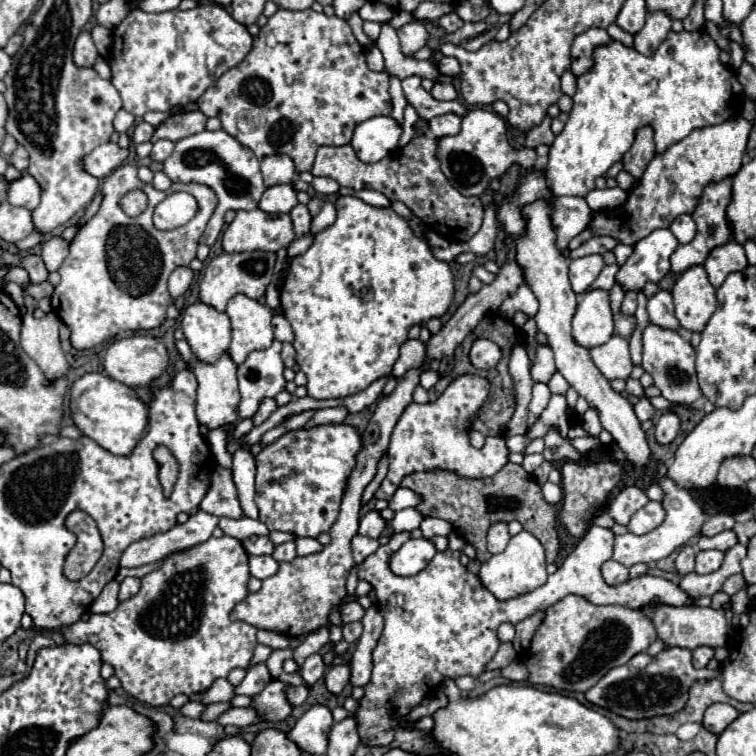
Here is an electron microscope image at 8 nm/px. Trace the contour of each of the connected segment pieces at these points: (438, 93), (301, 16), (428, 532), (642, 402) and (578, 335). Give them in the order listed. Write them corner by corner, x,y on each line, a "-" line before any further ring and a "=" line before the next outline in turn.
435,83
431,89
431,95
439,101
453,101
457,99
457,91
451,83
=
279,9
253,41
251,53
241,65
223,73
197,101
199,111
207,117
219,117
223,131
249,147
257,159
285,153
293,159
297,173
313,167
315,153
321,145
347,145
353,129
379,115
391,115
389,75
375,73
365,63
365,49
357,43
345,19
327,17
313,9
287,11
=
425,517
423,523
421,523
421,531
425,537
435,537
435,535
443,535
447,537
453,527
449,521
443,521
443,519
437,519
437,517
=
641,397
641,399
635,403
635,415
637,415
639,421
647,421
647,419
651,419
653,413
655,413
655,407
649,403
647,397
=
591,291
587,293
573,317
573,339
581,347
597,347
609,341
613,335
613,313
609,307
607,291

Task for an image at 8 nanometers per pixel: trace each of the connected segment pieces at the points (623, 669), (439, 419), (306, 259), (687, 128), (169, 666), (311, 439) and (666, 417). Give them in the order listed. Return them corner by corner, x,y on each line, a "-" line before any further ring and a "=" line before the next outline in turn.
669,647
657,655
639,653
629,663
611,669
593,689
585,693
587,701
619,713
627,719
645,719
655,715
671,715
685,707
689,699
689,687
699,679
709,680
720,676
720,670
707,667
695,669
691,665
691,651
=
461,375
433,403
409,403
397,421
391,445
389,445
389,473
377,491
377,499
391,499
401,479
415,471
449,469
461,477
493,477
503,465
507,465
507,447
503,437
489,437
483,449
475,449
469,443
471,421
489,397
489,381
479,375
=
339,197
335,201
335,207
337,207
335,223
331,227
323,229
321,233
317,233
313,239
313,245
303,255
291,259
285,283
281,287
281,309
293,327
293,335
295,335
293,347
297,351
297,365
309,379
307,391
309,391
309,397
313,397
313,399
343,399
343,397
349,397
349,395
355,395
355,393
367,389
375,379
389,375
393,369
393,363
399,357
399,347
407,341
409,329
413,325
427,323
433,317
437,317
437,319
443,317
453,301
453,273
451,273
449,263
439,261
433,255
427,241
423,237
415,235
413,229
409,227
409,223
401,215
397,215
391,207
373,207
357,197
=
705,29
693,33
671,31
651,57
645,57
633,47
621,45
619,41
595,49
595,67
577,79
577,93
573,95
569,121
565,129
555,137
549,151
545,177
553,197
585,197
589,191
593,191
595,179
603,177
609,167
621,161
621,157
631,149
635,131
641,125
653,125
657,153
663,153
669,145
685,139
693,129
717,125
735,117
739,113
743,87
737,81
737,75
719,61
719,53
721,49
=
211,537
205,543
193,545
185,551
177,551
163,559
163,565
141,579
141,591
121,601
119,607
105,615
91,615
87,621
77,621
63,631
67,643
89,643
99,653
103,663
115,669
121,687
141,703
153,707
165,707
177,693
207,691
215,679
227,677
235,667
245,669
253,657
257,645
257,629
241,621
229,621
233,605
247,597
249,561
241,541
233,537
=
345,423
287,431
277,441
263,447
263,451
255,455
255,503
259,509
259,521
271,531
293,533
295,539
317,539
321,533
329,533
339,517
347,479
361,447
363,439
359,431
=
667,411
661,415
661,419
655,425
655,439
659,445
669,445
679,433
679,417
673,411

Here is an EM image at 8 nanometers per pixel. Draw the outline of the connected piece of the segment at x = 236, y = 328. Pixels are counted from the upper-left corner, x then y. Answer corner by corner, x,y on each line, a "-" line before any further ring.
237,295
229,301
225,313
229,315
233,329
229,357
235,365
241,365
251,351
267,349
273,343
273,311
263,303

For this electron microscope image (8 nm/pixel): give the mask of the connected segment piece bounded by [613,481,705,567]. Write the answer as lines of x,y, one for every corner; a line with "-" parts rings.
665,481
663,489
665,489
665,501
663,501
663,505
665,505
665,511
667,511
665,521
657,529
653,529
651,533
641,535
641,537
615,537
613,559
619,561
619,563
623,563
625,567
631,567
635,563
659,561
659,559
671,555
675,549
683,547
691,537
699,535
701,525
705,523
705,513
699,507
699,503
691,497
689,491
677,489
677,485
673,485
673,481

